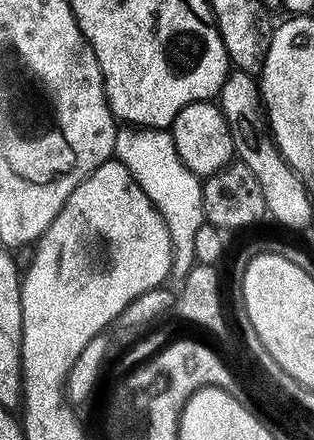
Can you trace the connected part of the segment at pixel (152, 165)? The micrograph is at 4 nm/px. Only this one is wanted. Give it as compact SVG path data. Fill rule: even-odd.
M145 127L119 128L114 140L114 157L124 167L128 167L132 179L136 179L136 183L140 183L144 195L148 195L148 199L156 206L159 215L164 219L164 223L168 227L170 246L174 256L170 260L170 277L173 280L176 279L175 282L183 282L190 269L196 264L194 256L196 251L195 236L196 231L199 230L204 222L202 216L202 181L198 174L192 172L180 159L180 155L176 151L173 132L164 129L148 129Z

